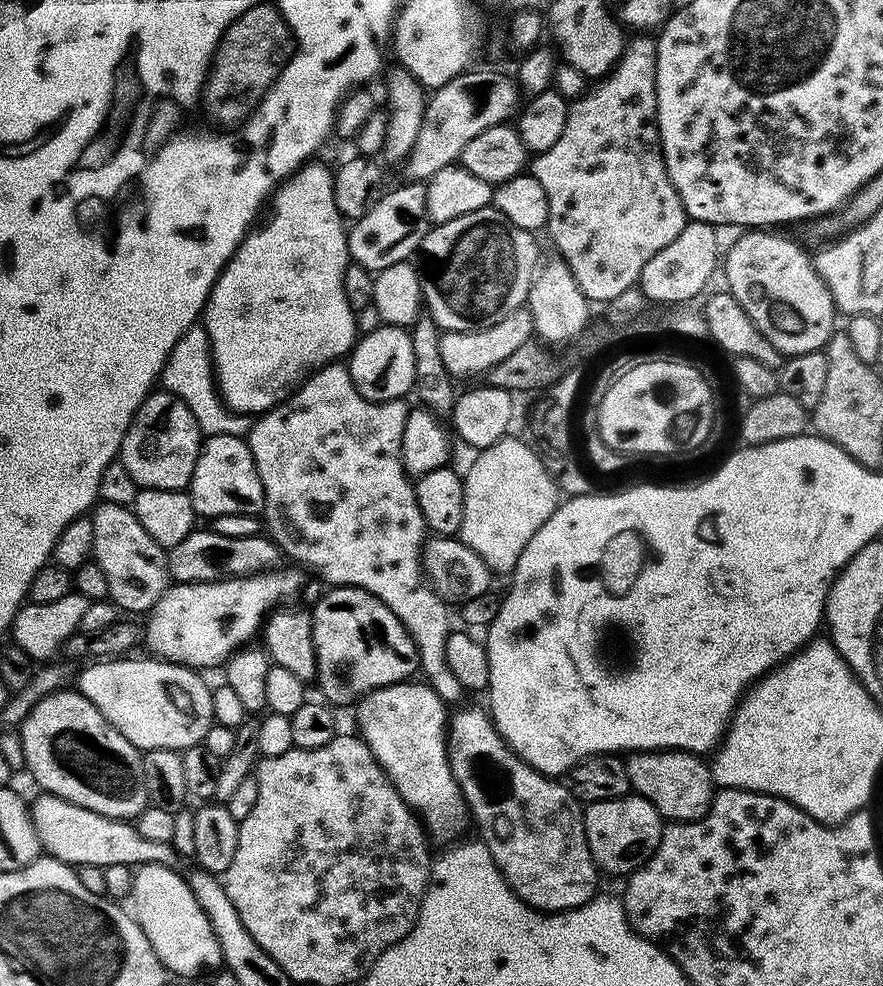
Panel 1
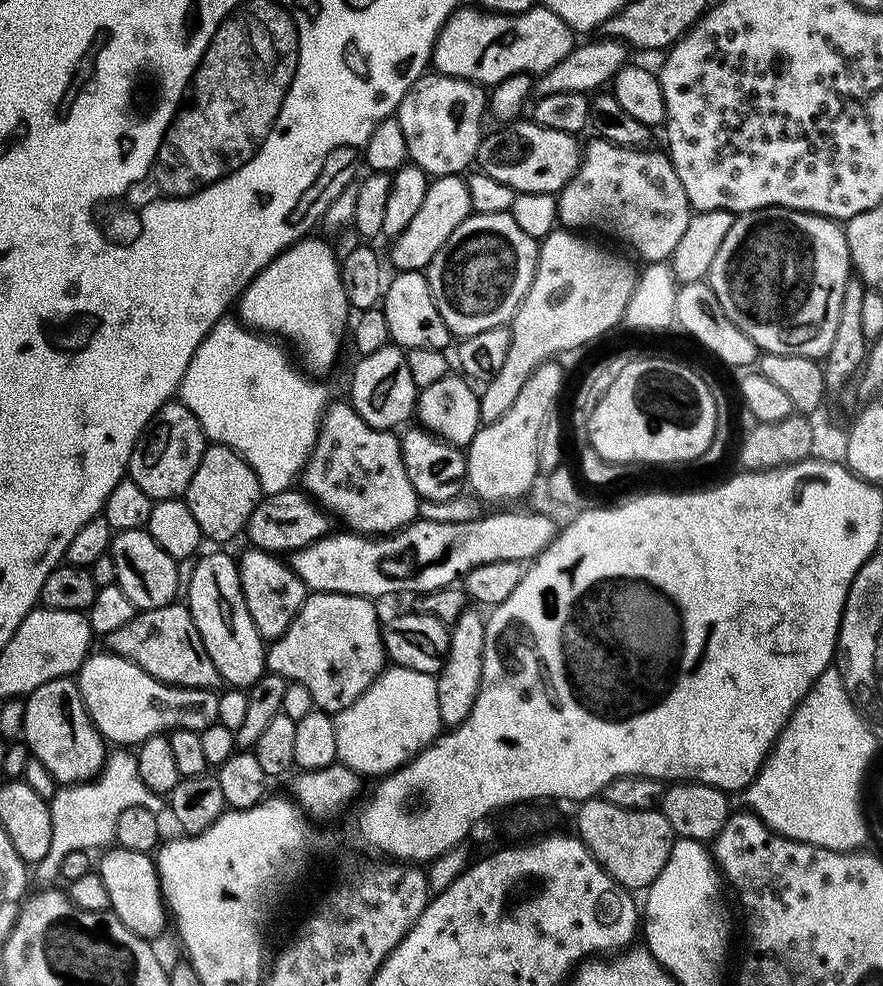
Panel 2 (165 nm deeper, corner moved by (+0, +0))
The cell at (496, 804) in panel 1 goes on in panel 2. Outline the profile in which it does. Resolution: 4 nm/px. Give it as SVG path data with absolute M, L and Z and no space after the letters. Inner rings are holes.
M464 611L451 625L448 638L448 655L444 657L444 666L436 676L438 690L438 714L444 726L455 726L462 723L470 710L474 710L474 702L480 693L482 678L482 662L484 661L484 625L483 615Z

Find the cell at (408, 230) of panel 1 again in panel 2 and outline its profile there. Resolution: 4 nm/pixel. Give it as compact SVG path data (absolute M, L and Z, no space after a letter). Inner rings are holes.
M460 174L435 177L428 185L426 198L422 198L422 206L415 212L414 218L407 223L406 230L402 230L402 234L398 234L391 241L392 249L389 250L387 259L390 264L390 259L392 259L393 269L402 272L418 272L427 269L429 262L434 258L434 254L438 254L438 250L442 250L442 242L446 242L446 238L450 238L450 234L454 234L454 229L462 226L462 222L471 215L473 215L473 210L467 179Z

